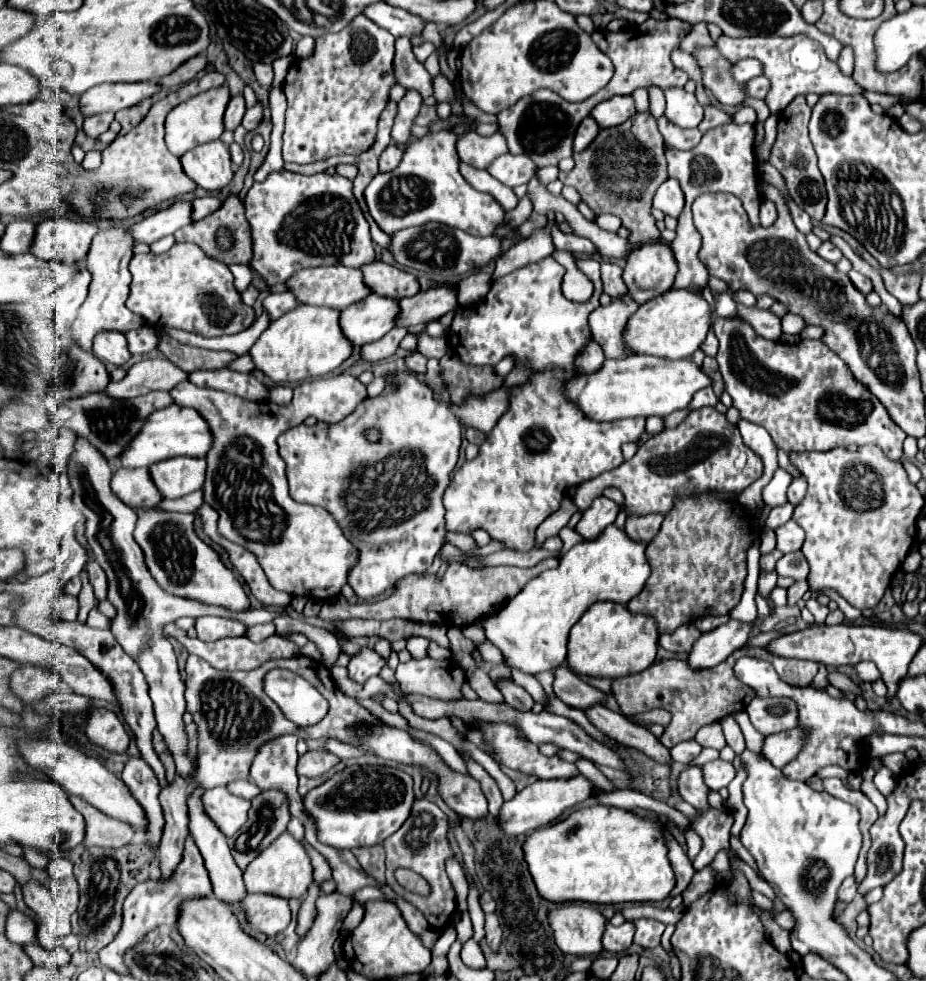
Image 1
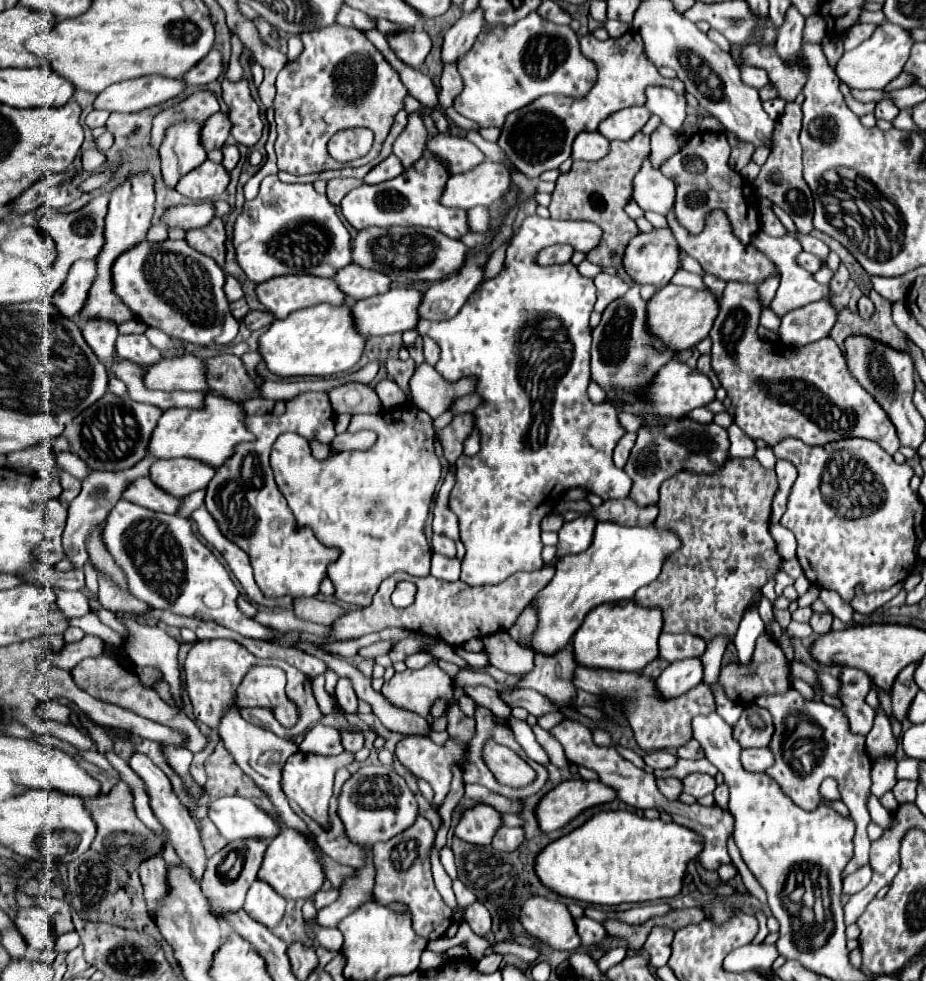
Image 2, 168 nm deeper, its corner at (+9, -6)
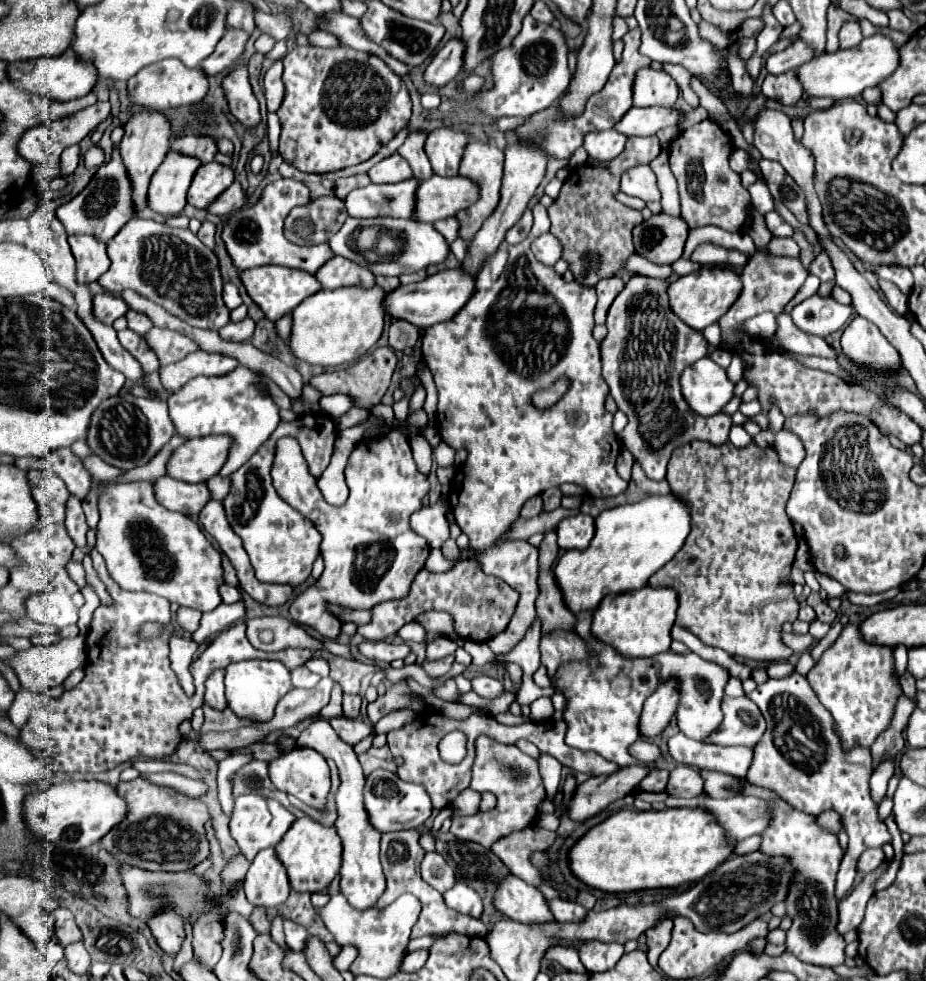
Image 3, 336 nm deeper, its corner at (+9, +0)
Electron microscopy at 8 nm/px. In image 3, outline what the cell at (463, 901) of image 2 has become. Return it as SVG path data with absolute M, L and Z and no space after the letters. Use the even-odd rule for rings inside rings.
M427 852L421 862L421 876L425 882L429 882L435 890L445 892L449 886L455 884L455 872L445 862L445 858L439 852Z

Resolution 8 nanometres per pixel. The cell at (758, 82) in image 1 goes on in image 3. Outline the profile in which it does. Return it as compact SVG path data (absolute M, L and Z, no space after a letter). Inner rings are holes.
M787 70L785 74L777 76L765 76L763 94L771 100L779 100L785 106L793 106L803 96L801 82L797 80L797 70Z

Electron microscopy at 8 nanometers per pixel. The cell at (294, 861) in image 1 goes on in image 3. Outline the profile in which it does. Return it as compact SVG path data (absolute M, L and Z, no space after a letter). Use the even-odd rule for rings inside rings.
M303 816L293 822L281 842L275 846L275 854L285 866L289 884L297 892L321 892L339 874L341 866L341 840L335 828L325 828L311 818Z

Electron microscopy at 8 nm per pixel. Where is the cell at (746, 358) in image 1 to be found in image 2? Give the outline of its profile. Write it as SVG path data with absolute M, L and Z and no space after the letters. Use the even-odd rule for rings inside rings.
M727 282L723 298L719 302L719 316L709 334L713 340L713 370L727 390L727 396L733 400L735 424L749 438L761 438L769 446L775 446L785 436L799 438L809 446L821 446L847 436L861 436L867 440L875 440L885 452L895 454L901 444L893 422L889 420L887 412L877 404L877 400L869 392L865 392L865 388L861 388L855 376L851 376L839 346L831 338L821 338L815 344L807 344L801 348L789 348L779 342L761 340L757 334L757 326L763 308L765 306L759 300L755 284Z

